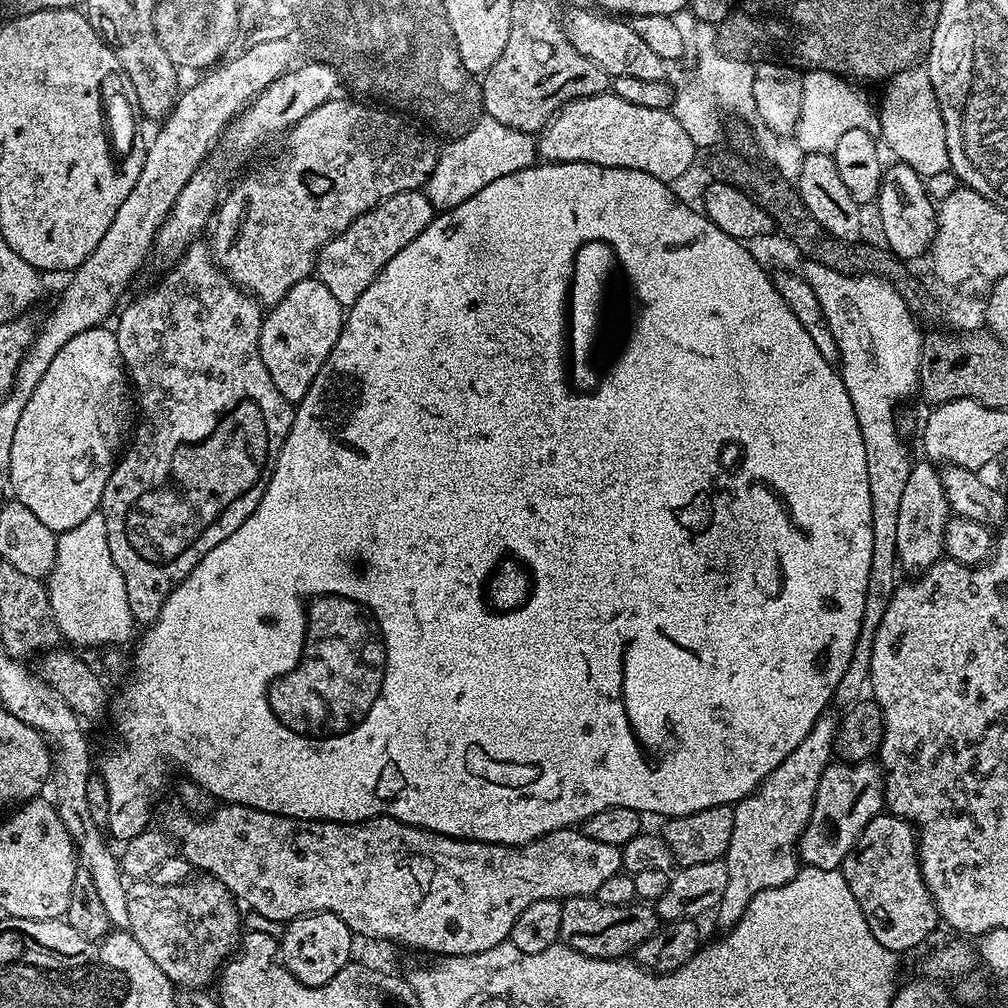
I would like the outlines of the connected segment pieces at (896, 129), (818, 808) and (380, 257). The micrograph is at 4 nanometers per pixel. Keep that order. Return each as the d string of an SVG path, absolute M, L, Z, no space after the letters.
M927 71L900 72L892 77L885 88L888 89L884 92L884 101L880 108L878 104L879 135L884 136L889 150L896 155L893 157L925 178L947 173L950 169L950 154L946 150L946 126L942 126L938 98L930 86Z
M863 760L857 764L833 762L818 782L818 794L810 814L810 822L800 836L801 861L818 870L837 870L858 842L862 830L875 816L885 811L884 774L879 763Z
M423 191L403 192L386 198L354 222L350 222L350 226L346 226L342 234L320 248L320 253L316 256L315 279L320 280L326 290L334 294L334 298L338 298L345 310L352 308L354 302L362 298L366 286L370 286L370 282L378 278L386 262L390 262L390 258L394 258L394 254L402 250L402 246L414 242L414 238L418 238L418 234L426 230L433 215L433 206Z

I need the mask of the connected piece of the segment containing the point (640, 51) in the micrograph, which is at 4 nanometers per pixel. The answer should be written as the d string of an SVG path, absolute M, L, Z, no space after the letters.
M572 8L562 16L564 37L568 39L570 46L574 46L574 50L578 50L578 54L590 58L590 62L594 62L594 66L601 68L610 78L625 76L647 80L665 79L665 60L650 50L650 46L638 34L634 34L628 22L615 15L589 8Z

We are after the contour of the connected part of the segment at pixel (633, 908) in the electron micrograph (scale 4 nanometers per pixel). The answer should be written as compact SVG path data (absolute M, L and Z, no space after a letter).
M570 896L562 903L560 940L590 958L619 960L631 957L636 948L642 946L646 938L653 936L661 924L655 907L644 902L606 906L606 902L597 900L595 896Z

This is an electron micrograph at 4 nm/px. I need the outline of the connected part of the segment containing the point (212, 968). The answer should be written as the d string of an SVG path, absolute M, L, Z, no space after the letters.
M204 874L199 878L185 880L182 884L160 886L147 879L129 883L127 909L129 924L127 931L131 932L138 946L158 962L158 970L172 979L173 985L184 990L204 990L208 983L217 979L218 973L228 963L230 957L237 951L242 939L240 932L240 908L232 891L222 882Z

